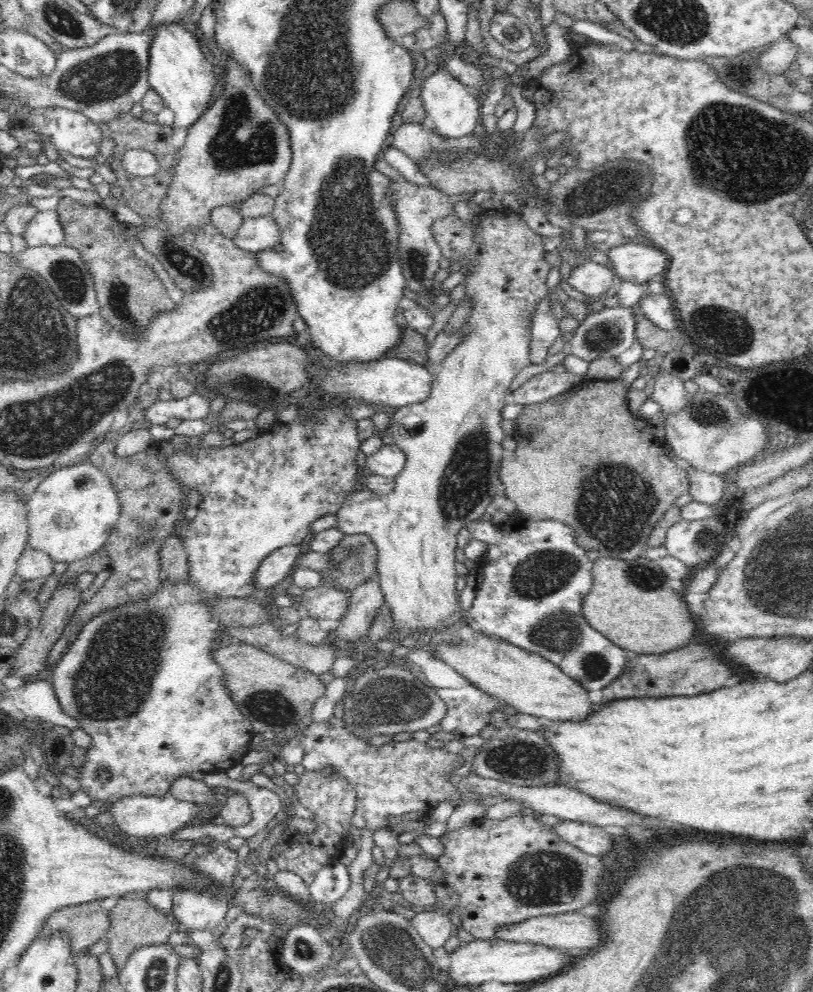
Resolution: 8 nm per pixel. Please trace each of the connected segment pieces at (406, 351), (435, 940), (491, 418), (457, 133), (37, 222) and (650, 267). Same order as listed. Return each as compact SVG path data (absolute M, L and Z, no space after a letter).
M402 314L399 316L398 323L401 324L403 333L399 343L387 352L387 356L410 360L425 366L427 363L427 351L429 349L426 344L425 335L410 328Z
M444 911L420 912L411 918L411 924L433 950L444 947L452 934L452 923Z
M503 208L495 217L481 216L478 226L462 222L457 214L448 215L435 218L431 229L444 258L452 263L460 262L461 268L471 266L463 281L464 292L474 302L462 326L463 339L447 354L433 374L432 392L428 394L428 400L400 407L392 416L387 432L406 454L406 466L395 477L390 494L381 495L360 486L352 491L336 512L336 529L344 535L366 534L378 549L378 580L385 601L392 609L394 626L400 636L397 641L386 639L375 643L382 657L388 657L404 638L420 628L422 634L428 630L437 630L437 633L462 616L462 608L458 603L460 597L456 597L458 574L454 569L457 536L462 527L478 520L488 510L498 494L500 462L506 453L501 446L506 437L501 428L505 398L516 374L529 364L532 314L538 304L549 296L546 280L552 265L544 257L542 235L530 228L518 213L508 213Z
M443 67L439 71L424 76L420 81L417 95L421 97L427 116L432 120L432 129L442 138L464 138L476 130L481 116L476 93Z
M56 210L38 211L21 234L28 247L58 246L65 242Z
M651 244L612 246L606 250L606 256L617 281L640 283L660 278L669 265L667 254Z

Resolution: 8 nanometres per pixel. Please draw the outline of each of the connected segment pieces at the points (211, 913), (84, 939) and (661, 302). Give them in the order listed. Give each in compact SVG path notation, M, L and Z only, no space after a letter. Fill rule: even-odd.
M171 888L173 917L189 931L216 930L227 916L229 902L221 894L211 896L209 890L194 888Z
M102 900L58 910L41 927L37 938L45 940L52 932L61 932L70 937L74 956L86 952L106 936L106 931L110 928L110 913L104 913L100 909L100 902Z
M646 293L640 297L638 305L644 316L658 328L665 331L673 331L676 328L677 310L668 294Z

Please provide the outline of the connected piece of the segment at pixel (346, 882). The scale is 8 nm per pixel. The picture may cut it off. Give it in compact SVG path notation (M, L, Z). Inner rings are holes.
M338 860L325 866L310 885L309 894L313 903L324 907L338 902L348 892L351 878L348 867L338 863Z

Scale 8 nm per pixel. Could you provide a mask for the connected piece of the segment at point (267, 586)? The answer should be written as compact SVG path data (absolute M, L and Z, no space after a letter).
M301 545L280 548L262 560L253 578L257 582L255 586L265 594L276 587L280 580L292 574L296 569Z

